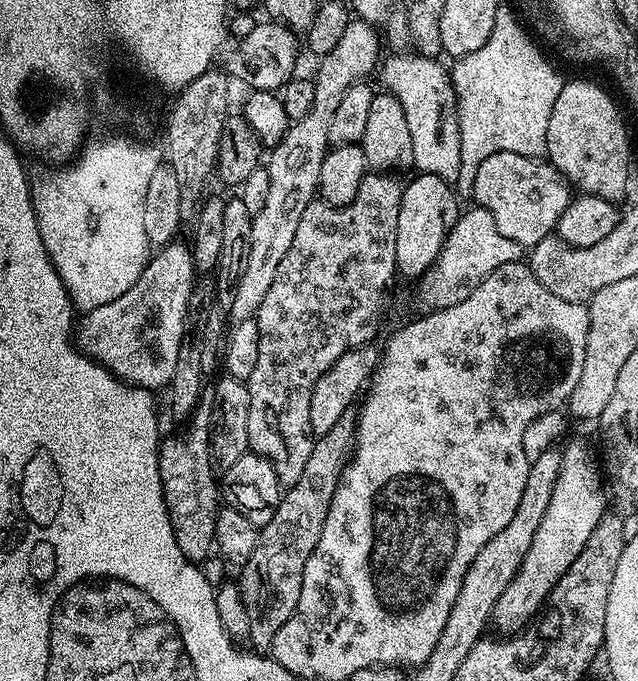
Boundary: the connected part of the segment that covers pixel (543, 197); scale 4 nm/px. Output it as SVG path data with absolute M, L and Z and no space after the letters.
M495 152L487 156L478 166L476 175L471 177L470 184L472 184L472 196L476 199L473 201L487 212L492 212L498 230L502 230L506 238L514 238L514 242L518 242L524 250L531 250L536 243L550 235L570 199L568 181L553 164L548 163L547 159L513 152Z

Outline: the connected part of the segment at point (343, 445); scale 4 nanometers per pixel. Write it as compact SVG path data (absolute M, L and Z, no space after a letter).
M352 410L342 414L342 418L334 422L334 430L313 443L310 459L302 469L302 478L298 478L298 482L290 485L281 495L274 518L260 528L260 541L258 546L254 546L254 554L250 554L250 558L239 569L242 602L246 602L246 614L250 618L247 643L257 653L264 654L271 649L274 634L286 626L298 606L306 562L310 554L314 554L318 538L322 538L322 526L326 522L334 490L350 459L350 449L356 435L356 418L357 413Z

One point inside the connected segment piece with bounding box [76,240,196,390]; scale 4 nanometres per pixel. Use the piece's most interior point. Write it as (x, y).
(138, 336)

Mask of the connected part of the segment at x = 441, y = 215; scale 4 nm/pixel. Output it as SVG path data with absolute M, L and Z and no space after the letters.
M420 172L409 184L403 185L398 210L396 235L396 270L402 277L419 278L438 258L448 231L456 225L458 207L453 185L434 174Z

